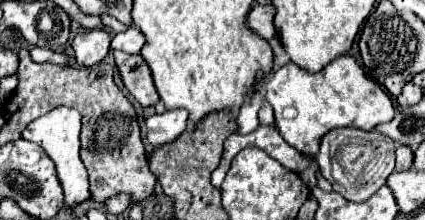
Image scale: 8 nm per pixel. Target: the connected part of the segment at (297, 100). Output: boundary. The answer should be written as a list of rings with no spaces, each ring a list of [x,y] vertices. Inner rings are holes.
[[[350,55],[336,57],[318,73],[300,69],[296,63],[286,63],[266,79],[264,89],[266,89],[266,93],[264,93],[266,101],[274,107],[274,123],[278,127],[280,135],[284,137],[284,141],[288,145],[292,145],[294,149],[298,149],[300,153],[306,153],[306,155],[310,155],[310,153],[316,155],[322,135],[334,127],[360,127],[364,131],[372,131],[376,125],[392,121],[392,117],[396,113],[396,107],[394,107],[392,99],[388,97],[388,93],[378,83],[370,81],[366,77],[364,69]]]

